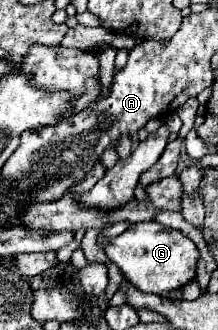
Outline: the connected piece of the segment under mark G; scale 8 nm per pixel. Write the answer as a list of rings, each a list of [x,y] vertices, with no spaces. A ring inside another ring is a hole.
[[[159,222],[133,224],[123,234],[99,242],[99,246],[107,258],[121,268],[123,276],[141,292],[161,294],[181,288],[195,278],[195,264],[199,258],[195,244],[181,230],[167,230]]]

